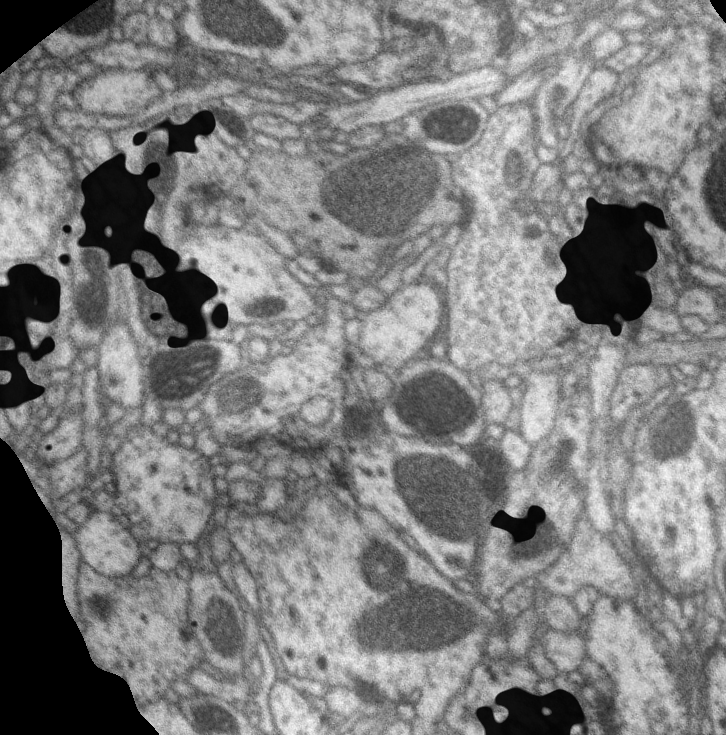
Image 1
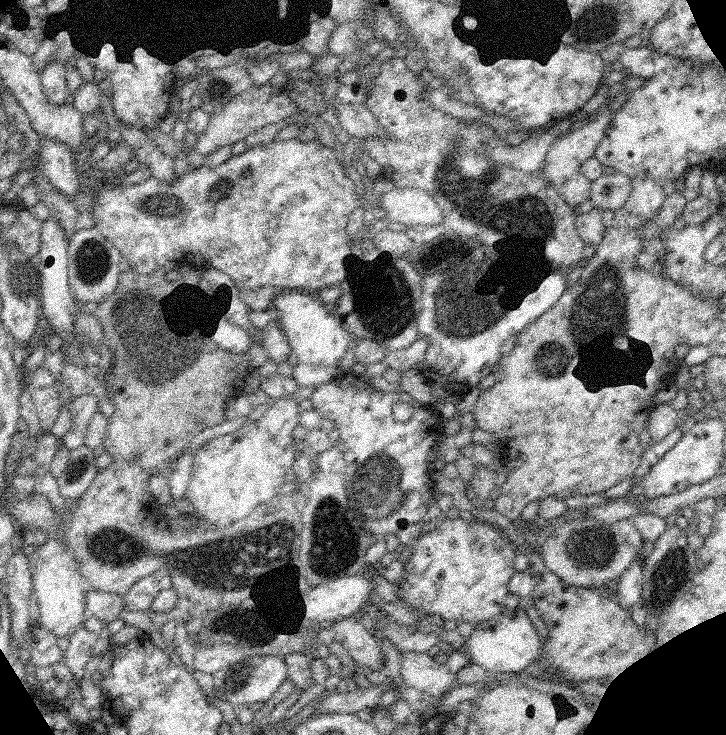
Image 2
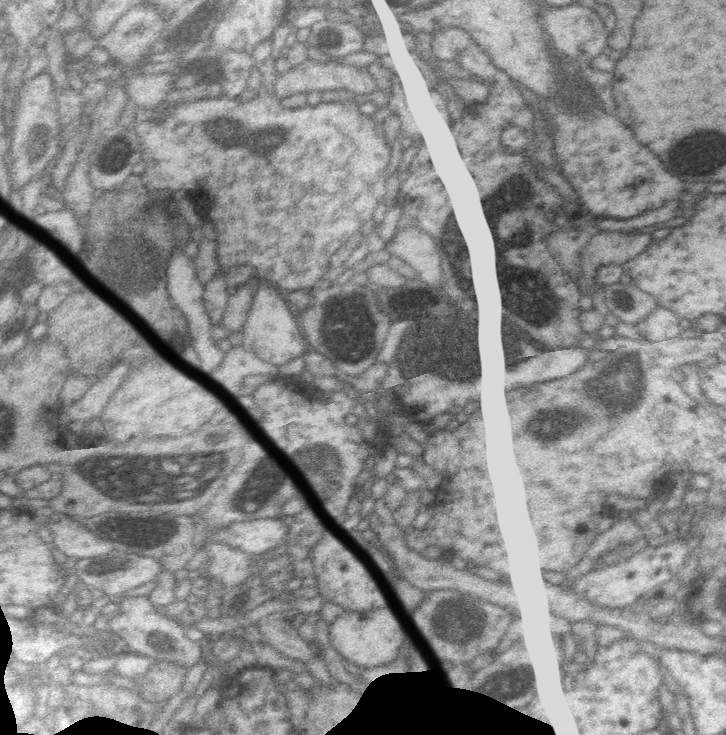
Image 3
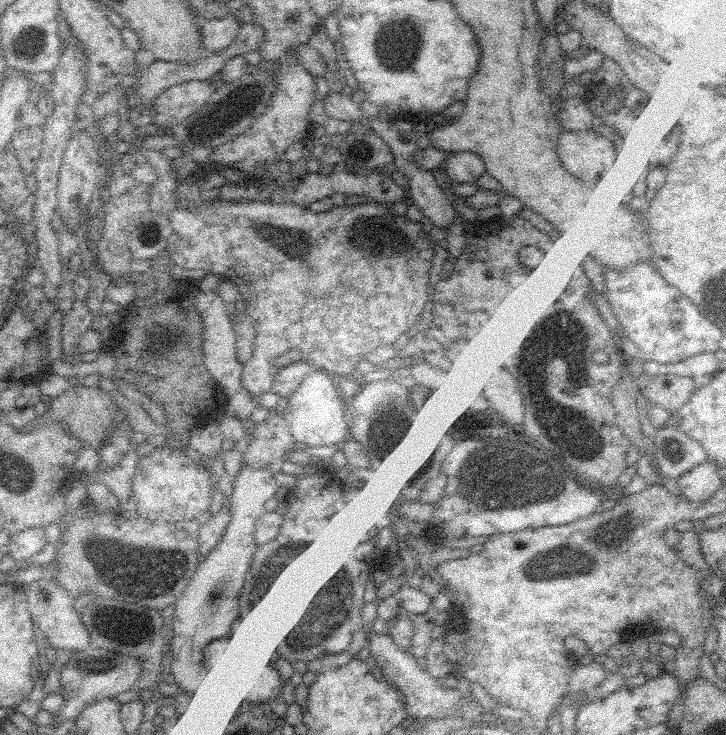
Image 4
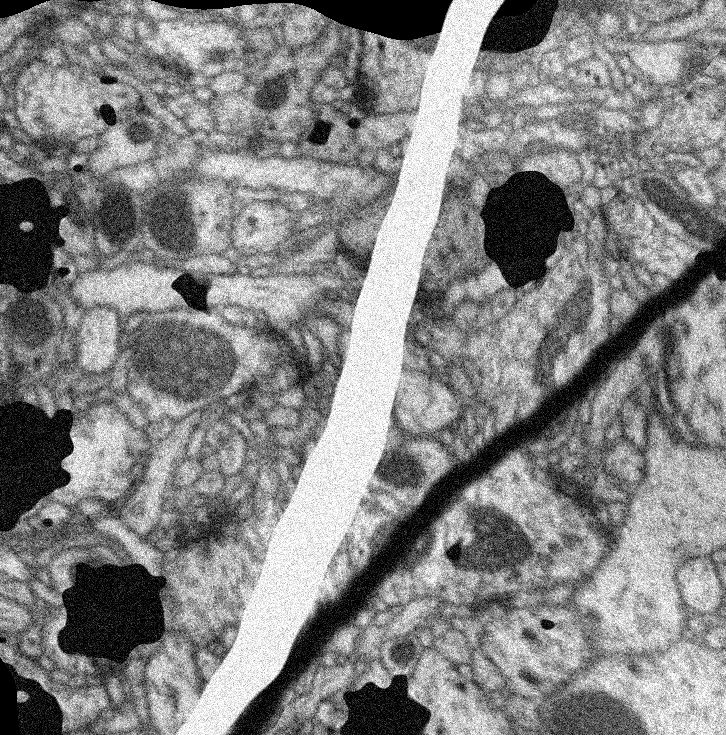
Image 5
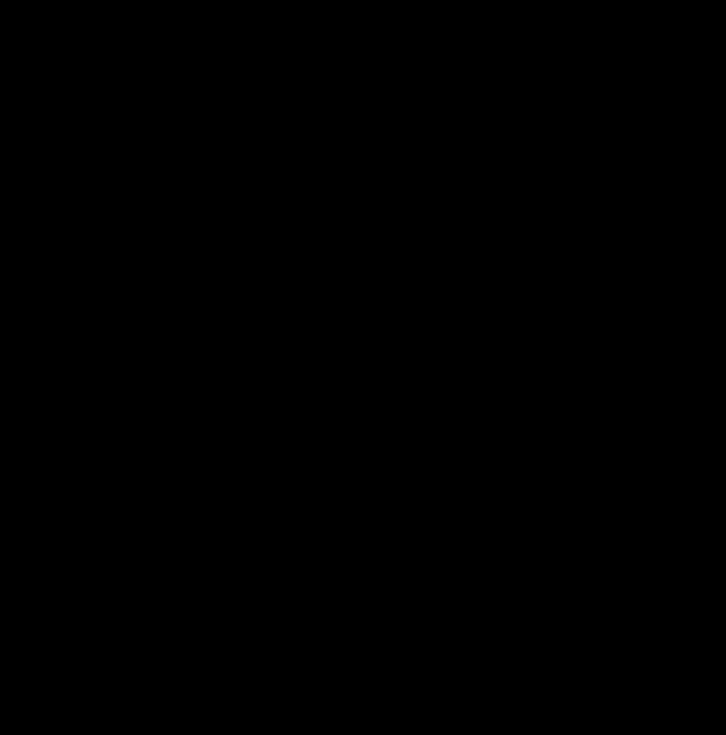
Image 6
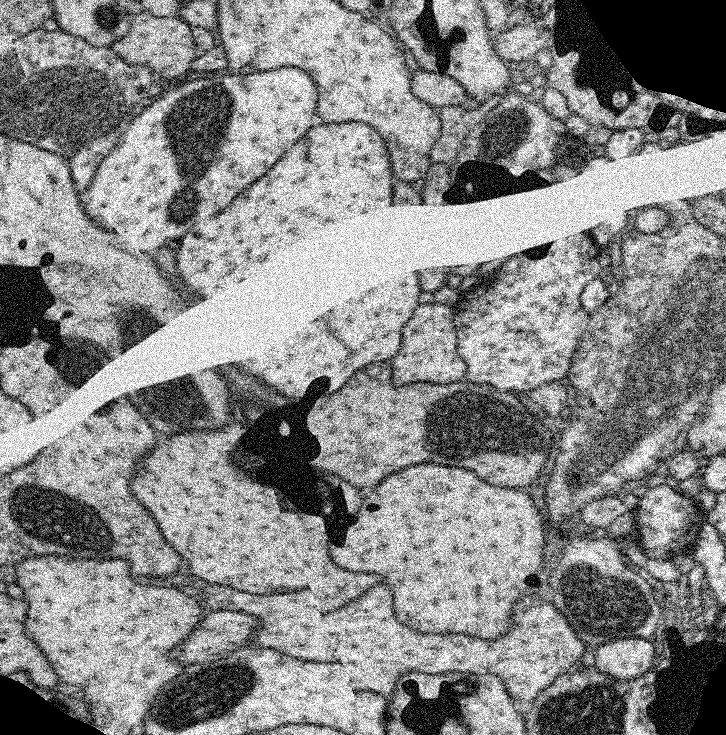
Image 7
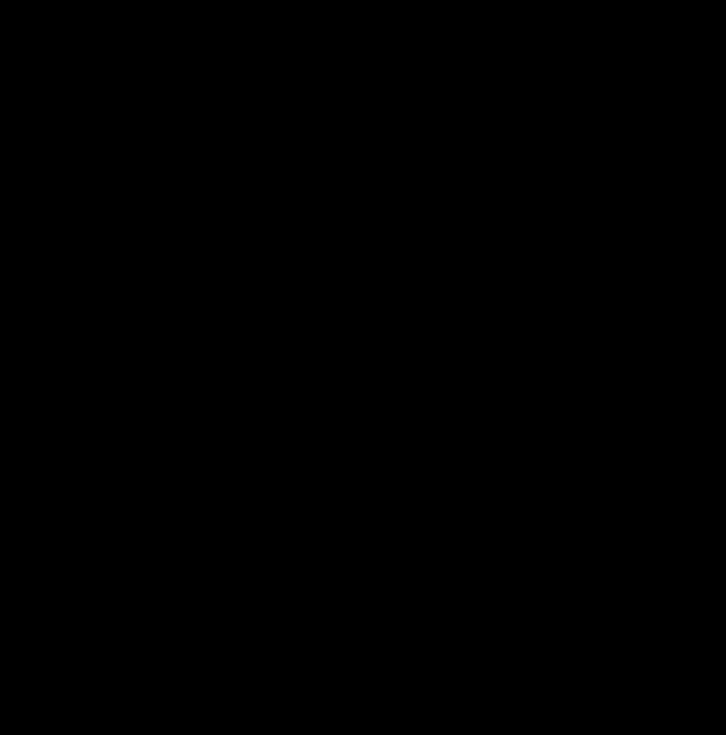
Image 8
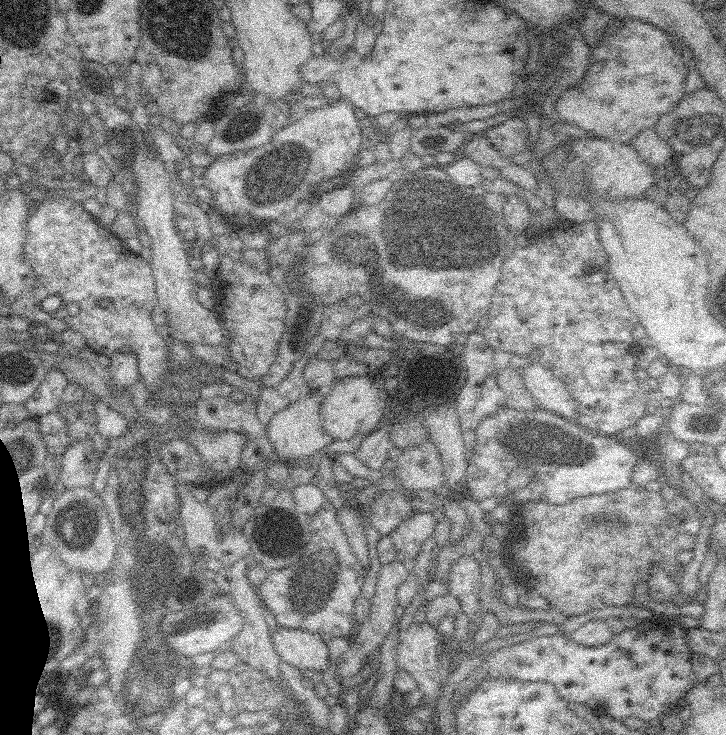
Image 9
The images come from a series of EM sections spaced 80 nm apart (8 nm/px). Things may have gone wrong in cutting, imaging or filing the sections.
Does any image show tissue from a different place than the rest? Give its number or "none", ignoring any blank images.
7

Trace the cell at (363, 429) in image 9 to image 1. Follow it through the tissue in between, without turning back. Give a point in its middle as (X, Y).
(393, 332)

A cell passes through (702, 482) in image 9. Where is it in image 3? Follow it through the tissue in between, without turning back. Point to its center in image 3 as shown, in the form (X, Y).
(663, 323)

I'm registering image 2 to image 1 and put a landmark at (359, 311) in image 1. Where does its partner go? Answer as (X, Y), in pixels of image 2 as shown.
(291, 363)

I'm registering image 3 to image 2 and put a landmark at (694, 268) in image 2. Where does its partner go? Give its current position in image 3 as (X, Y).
(722, 401)

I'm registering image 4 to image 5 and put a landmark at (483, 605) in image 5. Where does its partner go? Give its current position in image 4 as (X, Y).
(626, 360)

